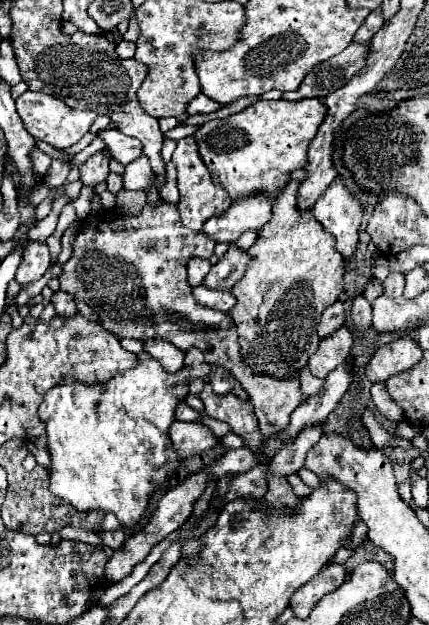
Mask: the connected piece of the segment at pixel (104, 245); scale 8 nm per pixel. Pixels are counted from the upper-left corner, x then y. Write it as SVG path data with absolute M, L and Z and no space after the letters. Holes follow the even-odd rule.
M163 200L157 204L145 202L137 216L123 214L115 206L79 222L73 254L69 262L63 264L63 272L57 278L59 290L85 302L97 314L97 322L117 338L135 338L143 342L163 338L173 342L179 350L189 350L191 346L203 350L209 364L225 368L239 380L255 406L261 434L277 436L287 428L291 410L295 410L295 406L307 396L301 392L297 380L277 380L267 378L265 374L251 374L239 354L237 330L231 316L205 308L193 300L187 282L187 262L196 257L209 259L214 248L215 242L205 232L195 234L179 222L175 204ZM173 316L179 316L193 326L181 326Z

